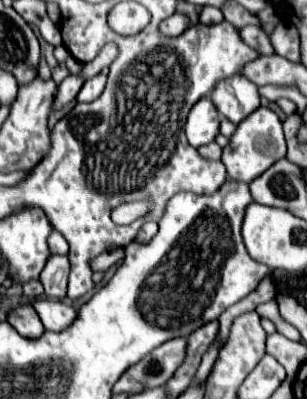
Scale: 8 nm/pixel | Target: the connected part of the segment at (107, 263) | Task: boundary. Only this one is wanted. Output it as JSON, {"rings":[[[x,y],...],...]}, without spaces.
{"rings":[[[117,248],[114,251],[102,253],[94,258],[94,260],[90,262],[90,266],[94,273],[100,271],[104,272],[119,260],[122,260],[124,256],[124,248]]]}

